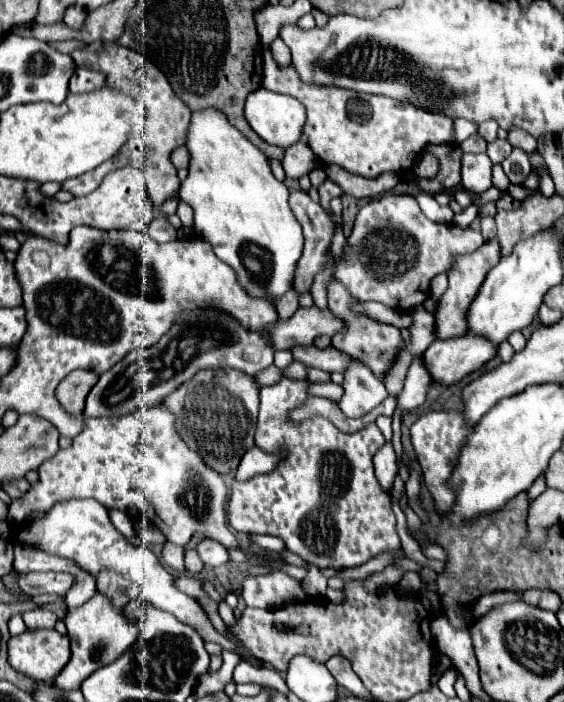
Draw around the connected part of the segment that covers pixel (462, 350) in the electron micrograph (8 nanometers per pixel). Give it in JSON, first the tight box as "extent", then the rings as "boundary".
{"extent":[424,333,498,383],"boundary":[[[466,333],[454,339],[436,339],[424,351],[424,363],[436,383],[458,383],[498,355],[498,345],[484,335]]]}

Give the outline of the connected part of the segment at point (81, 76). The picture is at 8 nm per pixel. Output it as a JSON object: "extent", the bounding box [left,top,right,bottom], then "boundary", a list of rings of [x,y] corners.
{"extent":[70,67,106,93],"boundary":[[[78,67],[70,79],[70,93],[88,93],[102,87],[104,83],[106,83],[106,77],[100,71]]]}

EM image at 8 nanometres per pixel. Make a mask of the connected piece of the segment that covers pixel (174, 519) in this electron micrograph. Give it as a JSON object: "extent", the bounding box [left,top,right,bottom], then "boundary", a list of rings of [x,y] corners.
{"extent":[6,403,236,547],"boundary":[[[162,403],[158,407],[152,407],[150,411],[134,411],[116,419],[86,419],[86,431],[82,431],[82,435],[72,441],[72,447],[68,447],[66,451],[60,449],[54,459],[42,463],[38,475],[38,483],[32,485],[32,489],[22,499],[12,501],[12,505],[8,507],[6,521],[10,525],[20,525],[28,517],[28,513],[48,511],[54,503],[60,503],[64,499],[96,499],[108,509],[154,509],[154,525],[174,545],[186,547],[190,537],[194,533],[200,533],[202,537],[220,541],[226,547],[236,547],[236,539],[226,527],[224,501],[228,489],[222,475],[210,471],[210,467],[206,467],[202,459],[198,459],[198,453],[190,451],[186,443],[178,439],[178,433],[174,431],[174,415],[170,415]]]}

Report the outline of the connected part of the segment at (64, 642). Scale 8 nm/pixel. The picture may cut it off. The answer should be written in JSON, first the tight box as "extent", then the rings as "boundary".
{"extent":[8,629,70,681],"boundary":[[[54,629],[24,631],[8,641],[10,665],[34,681],[52,681],[70,659],[70,639]]]}

